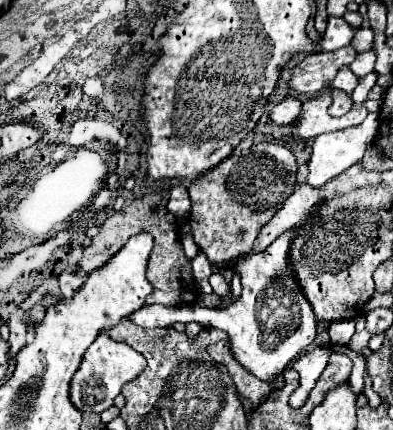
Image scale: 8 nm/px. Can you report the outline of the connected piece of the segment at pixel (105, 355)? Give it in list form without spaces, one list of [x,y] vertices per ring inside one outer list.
[[[99,333],[95,343],[85,351],[83,363],[79,365],[79,371],[75,371],[71,379],[71,403],[79,411],[87,413],[103,413],[107,407],[113,405],[113,399],[121,393],[121,387],[129,381],[133,381],[145,367],[143,355],[139,355],[135,349],[113,341],[107,333]]]

